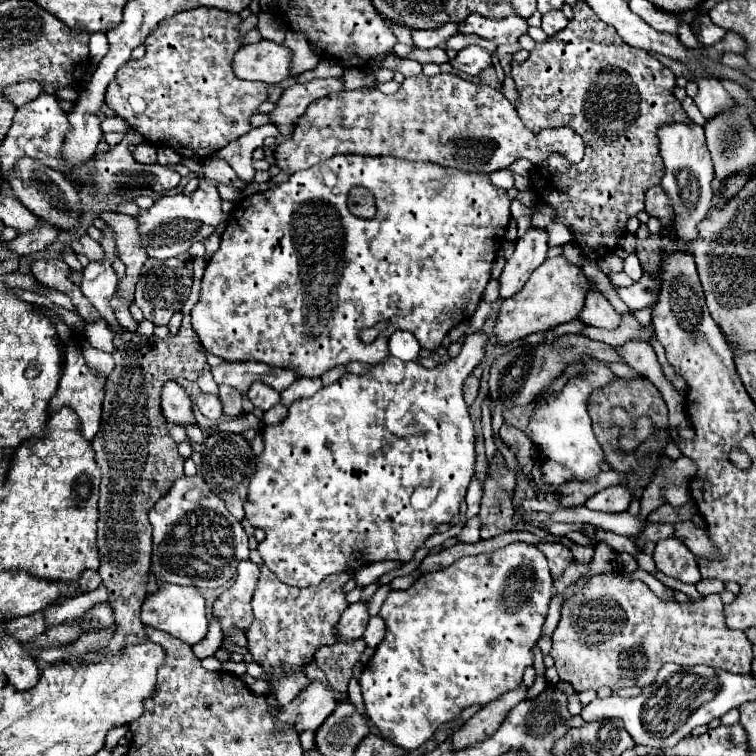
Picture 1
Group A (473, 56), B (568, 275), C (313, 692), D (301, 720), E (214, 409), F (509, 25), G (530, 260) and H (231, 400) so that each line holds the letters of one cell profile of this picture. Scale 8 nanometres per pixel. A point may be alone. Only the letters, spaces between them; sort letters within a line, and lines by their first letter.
A
B
C D
E
F
G
H

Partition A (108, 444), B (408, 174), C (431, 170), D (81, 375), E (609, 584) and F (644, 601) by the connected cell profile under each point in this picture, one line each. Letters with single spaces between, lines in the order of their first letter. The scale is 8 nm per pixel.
A
B C
D
E F

